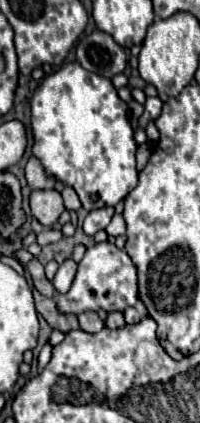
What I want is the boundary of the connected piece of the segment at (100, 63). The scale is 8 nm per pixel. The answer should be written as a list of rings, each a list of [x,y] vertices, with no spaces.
[[[95,30],[89,36],[83,36],[77,44],[77,62],[105,78],[113,78],[123,72],[127,66],[127,56],[123,48],[105,32]]]

